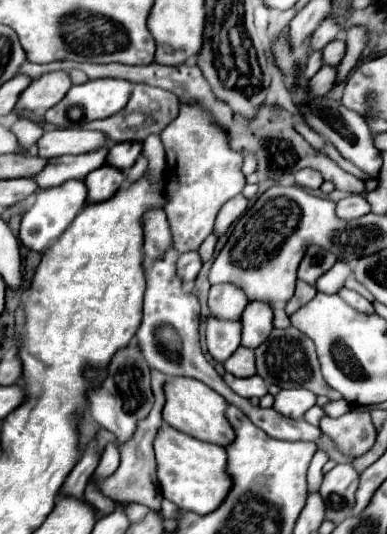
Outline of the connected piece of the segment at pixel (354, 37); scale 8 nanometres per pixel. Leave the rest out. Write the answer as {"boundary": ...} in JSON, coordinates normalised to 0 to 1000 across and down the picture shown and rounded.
{"boundary":[[[917,47],[917,51],[897,54],[897,99],[891,99],[886,114],[871,122],[871,129],[876,129],[876,152],[871,155],[891,152],[902,133],[928,114],[928,103],[938,99],[938,92],[948,84],[948,69],[953,69],[953,58],[938,47]]]}

